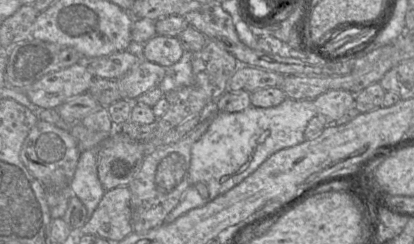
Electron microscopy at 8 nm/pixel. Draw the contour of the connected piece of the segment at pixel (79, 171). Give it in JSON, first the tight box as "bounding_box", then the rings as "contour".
{"bounding_box":[70,150,105,219],"contour":[[[96,150],[82,152],[70,184],[70,194],[78,197],[86,207],[88,219],[97,208],[105,191],[98,177]]]}

